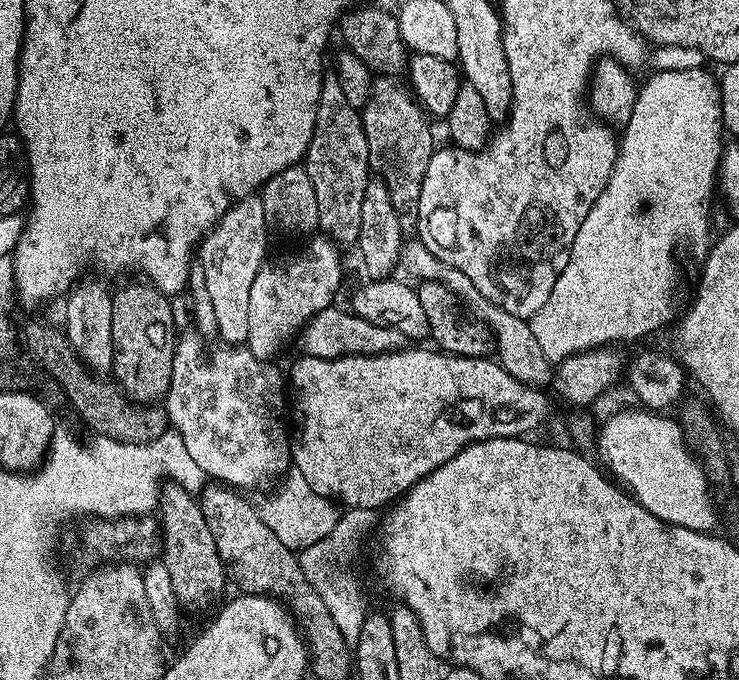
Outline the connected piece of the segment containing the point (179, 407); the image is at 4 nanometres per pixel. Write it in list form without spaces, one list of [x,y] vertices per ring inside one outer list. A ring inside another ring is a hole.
[[[188,330],[176,340],[176,353],[174,354],[174,370],[170,374],[170,386],[168,395],[162,401],[162,407],[168,414],[168,423],[180,435],[182,442],[186,442],[186,450],[190,453],[190,458],[202,466],[202,470],[209,477],[215,478],[220,482],[227,482],[232,486],[252,486],[260,484],[263,480],[268,480],[271,476],[279,477],[287,473],[290,468],[290,428],[284,421],[284,392],[286,396],[286,376],[279,372],[274,365],[264,356],[253,354],[251,347],[248,346],[219,346],[212,353],[204,352],[205,337],[195,330]]]

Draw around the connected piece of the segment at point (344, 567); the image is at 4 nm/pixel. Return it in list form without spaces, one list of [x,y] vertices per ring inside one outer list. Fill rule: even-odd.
[[[371,508],[345,509],[328,536],[323,536],[314,546],[299,549],[298,559],[302,566],[302,574],[306,574],[306,582],[318,590],[318,598],[326,602],[326,610],[330,610],[330,618],[338,625],[338,631],[350,646],[358,642],[366,615],[364,608],[364,592],[360,589],[360,580],[351,572],[352,563],[356,560],[356,551],[360,548],[362,535],[369,532],[377,523],[377,513]]]

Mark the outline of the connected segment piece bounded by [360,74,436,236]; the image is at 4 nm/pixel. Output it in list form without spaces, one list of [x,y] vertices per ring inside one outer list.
[[[377,75],[372,81],[372,93],[360,113],[363,118],[363,130],[366,131],[367,146],[370,147],[369,167],[375,173],[380,172],[379,179],[389,190],[394,211],[400,220],[402,234],[412,236],[417,228],[422,181],[430,158],[435,152],[436,142],[427,113],[409,89],[402,88],[400,82],[397,77]]]

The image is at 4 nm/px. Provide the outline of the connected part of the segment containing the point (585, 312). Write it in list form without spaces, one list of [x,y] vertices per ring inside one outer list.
[[[701,66],[688,70],[656,70],[652,72],[653,76],[645,84],[639,85],[634,110],[618,136],[616,165],[610,174],[610,182],[606,182],[606,190],[602,190],[602,194],[598,194],[598,202],[594,202],[590,214],[586,214],[586,222],[582,222],[582,226],[578,226],[578,234],[571,237],[570,247],[566,252],[566,270],[562,270],[562,274],[558,274],[558,282],[554,282],[554,290],[550,294],[550,298],[546,298],[546,306],[542,306],[542,310],[538,310],[538,314],[534,314],[530,321],[534,338],[549,362],[565,360],[567,356],[572,356],[576,352],[586,352],[589,348],[612,346],[617,343],[615,340],[634,340],[638,336],[648,336],[651,332],[658,331],[659,328],[666,327],[665,329],[667,329],[673,323],[672,314],[676,310],[672,305],[676,300],[676,251],[687,240],[703,238],[704,231],[708,228],[708,207],[712,204],[712,192],[714,196],[720,171],[722,151],[722,143],[720,144],[720,134],[722,135],[720,86],[717,77],[715,75],[712,77],[706,69],[707,67]]]

